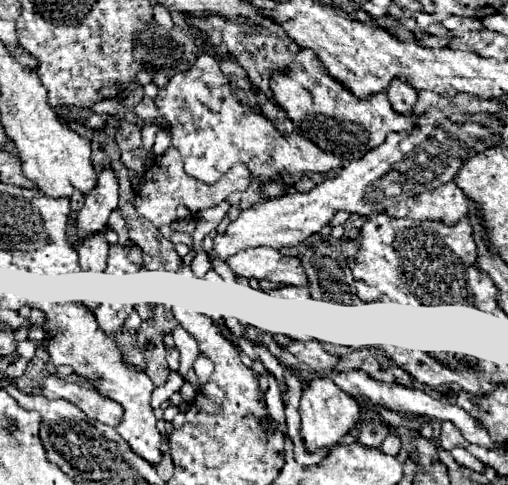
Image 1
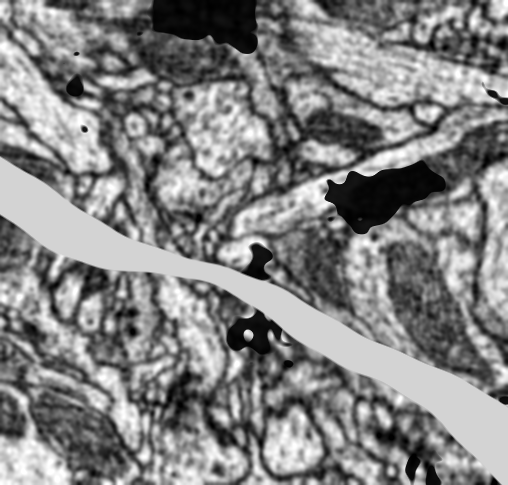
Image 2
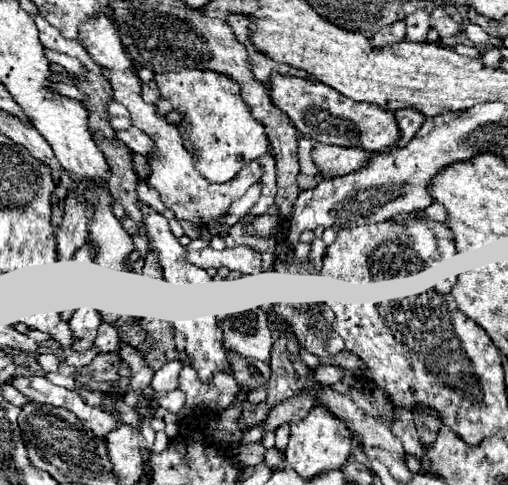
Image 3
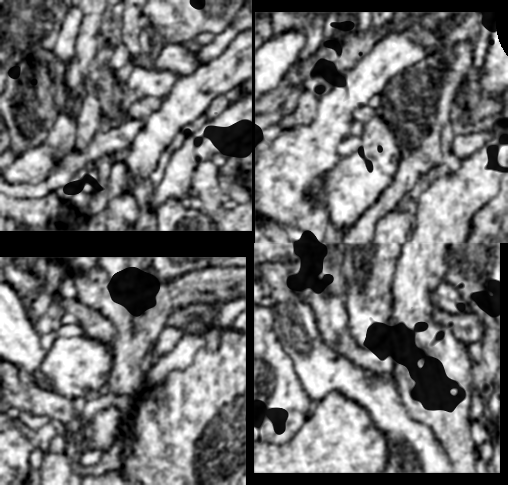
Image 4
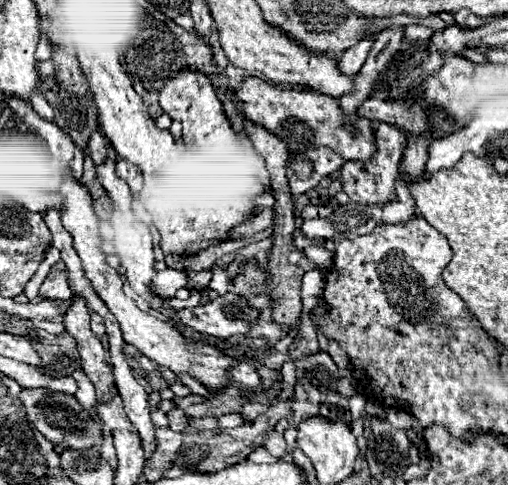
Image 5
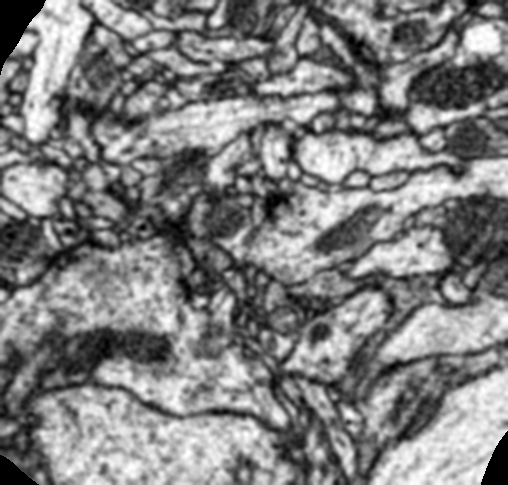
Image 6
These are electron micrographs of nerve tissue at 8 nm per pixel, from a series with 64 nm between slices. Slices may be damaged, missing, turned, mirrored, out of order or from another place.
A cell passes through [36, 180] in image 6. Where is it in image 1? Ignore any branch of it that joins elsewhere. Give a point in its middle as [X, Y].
[327, 413]

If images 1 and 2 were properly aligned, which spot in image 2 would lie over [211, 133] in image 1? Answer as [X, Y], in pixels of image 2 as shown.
[225, 134]

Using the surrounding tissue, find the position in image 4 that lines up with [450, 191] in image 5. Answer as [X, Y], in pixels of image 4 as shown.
[354, 420]

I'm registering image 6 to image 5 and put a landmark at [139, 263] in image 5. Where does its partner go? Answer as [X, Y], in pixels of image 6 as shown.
[307, 157]

